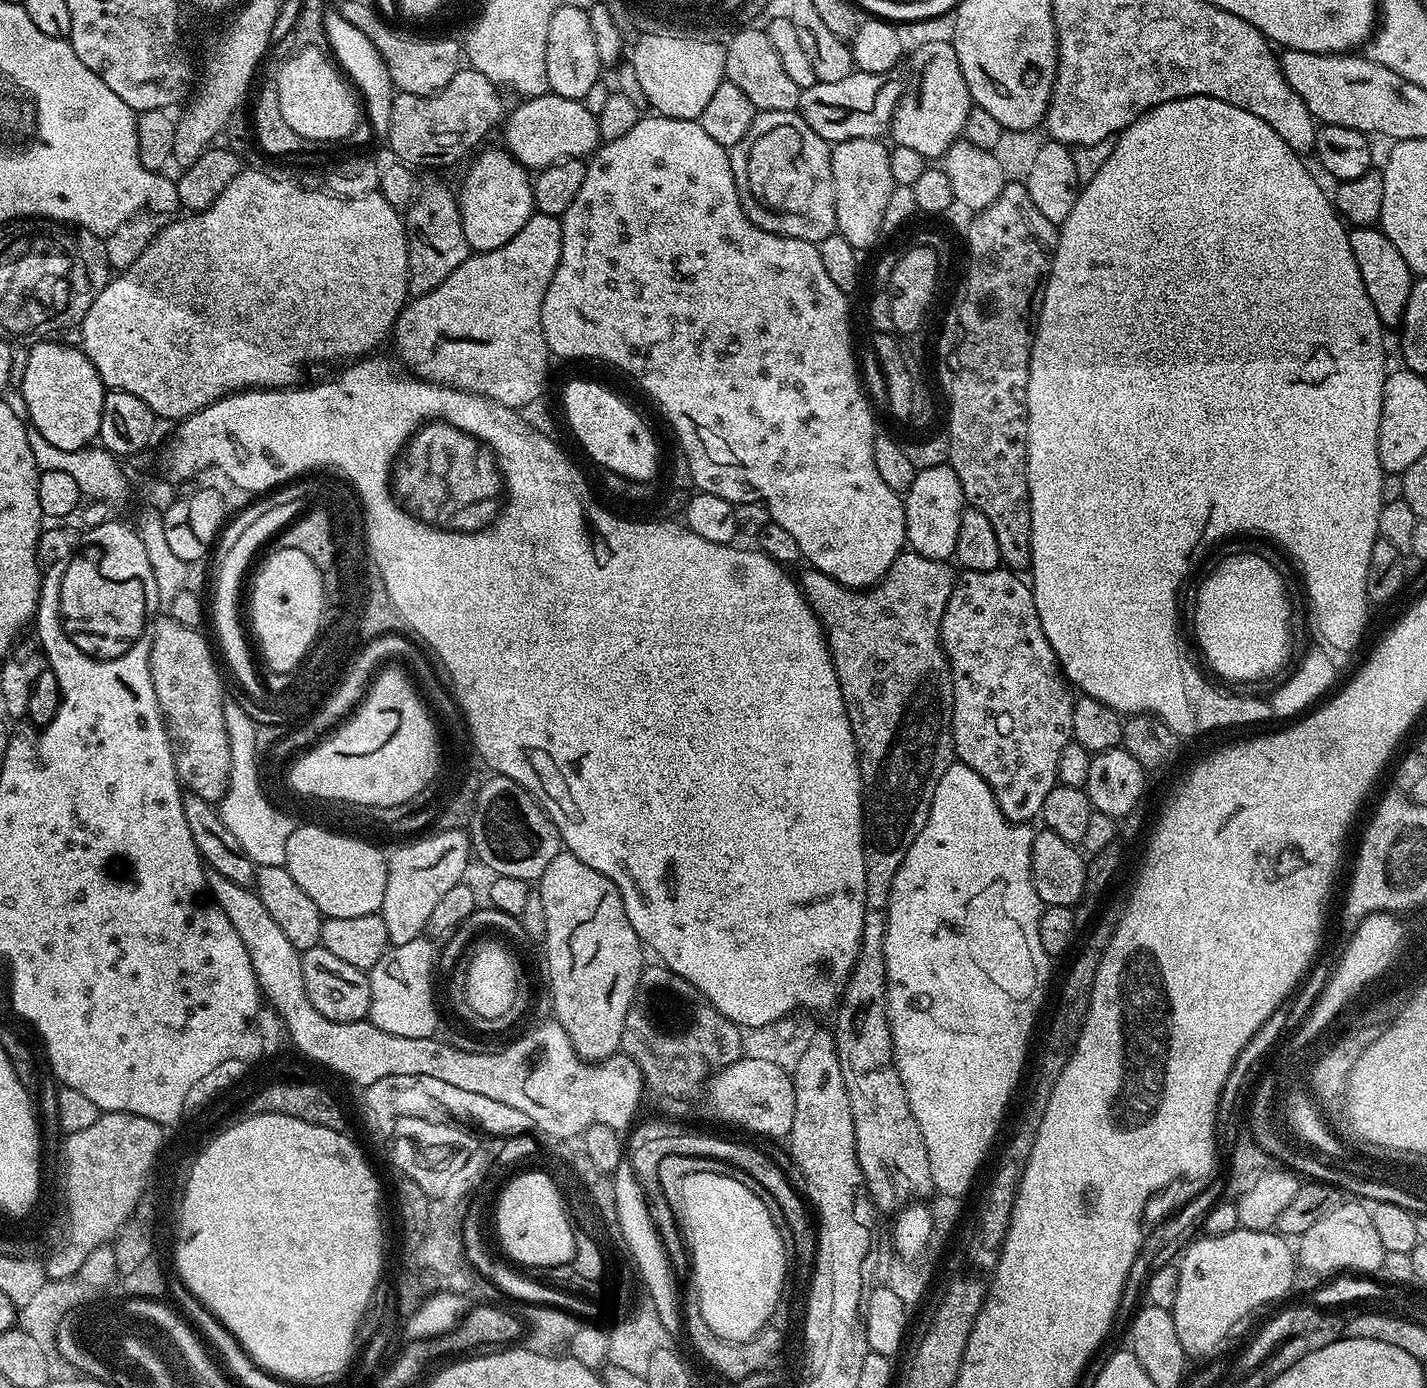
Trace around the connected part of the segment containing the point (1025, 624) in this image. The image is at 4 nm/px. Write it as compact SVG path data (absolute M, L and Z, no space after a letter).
M1003 567L995 568L989 572L961 571L955 577L952 593L946 602L946 610L942 614L940 646L943 659L948 659L948 668L952 671L952 748L956 751L955 759L961 764L970 766L988 783L1002 814L1008 820L1011 820L1013 824L1028 824L1032 822L1032 819L1037 819L1040 816L1046 794L1050 794L1050 790L1055 788L1058 783L1056 779L1058 758L1062 758L1062 750L1070 743L1074 696L1068 693L1069 685L1066 683L1066 677L1061 672L1054 650L1042 630L1042 622L1038 618L1038 610L1034 606L1032 589L1025 581L1023 584L1016 576L1019 575L1015 571L1005 570Z

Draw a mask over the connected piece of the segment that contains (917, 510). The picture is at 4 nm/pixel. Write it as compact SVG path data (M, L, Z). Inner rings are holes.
M951 464L919 469L902 499L907 547L922 554L922 558L951 561L958 546L958 522L962 522L966 507L962 482L958 482L958 474L954 474Z

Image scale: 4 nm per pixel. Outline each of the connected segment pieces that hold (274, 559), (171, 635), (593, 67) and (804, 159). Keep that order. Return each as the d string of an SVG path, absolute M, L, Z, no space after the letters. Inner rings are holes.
M276 548L275 550L272 550L272 553L269 554L268 557L265 558L264 560L264 565L261 566L260 569L257 570L256 572L256 581L253 582L252 584L252 632L251 635L254 637L256 635L256 640L258 643L260 643L260 652L262 655L264 655L264 664L263 667L267 669L267 671L278 671L278 672L291 672L295 673L297 669L301 667L302 661L305 659L305 657L308 656L304 648L312 648L310 646L310 641L312 640L312 635L318 634L320 631L322 631L322 625L325 623L324 619L324 609L325 609L325 586L324 586L324 572L319 568L318 566L314 566L314 562L310 562L310 558L306 558L306 554L302 554L302 550L286 550L285 548Z
M170 618L163 619L157 619L150 632L152 685L176 756L176 775L191 795L218 802L228 788L230 774L230 746L224 717L226 697L220 685L220 672L212 661L203 631L187 628Z
M573 2L561 3L550 18L550 34L546 34L546 78L551 95L567 100L583 101L586 90L601 79L602 65L599 62L594 35L591 34L588 12Z
M757 111L750 130L746 130L746 138L730 149L730 166L744 213L762 230L813 242L825 240L836 232L832 150L829 141L810 130L799 111Z

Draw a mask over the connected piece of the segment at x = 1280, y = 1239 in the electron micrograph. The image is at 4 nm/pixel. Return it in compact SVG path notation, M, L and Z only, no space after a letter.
M1238 1227L1236 1231L1221 1236L1207 1236L1201 1235L1201 1240L1196 1240L1184 1252L1184 1257L1178 1260L1178 1267L1180 1269L1180 1277L1178 1278L1178 1294L1174 1300L1174 1304L1170 1309L1172 1317L1174 1318L1174 1330L1178 1330L1178 1342L1182 1342L1182 1350L1185 1357L1192 1358L1192 1356L1206 1356L1211 1357L1216 1347L1231 1334L1236 1328L1236 1319L1244 1320L1251 1314L1255 1308L1260 1308L1263 1304L1272 1304L1275 1300L1280 1300L1284 1295L1289 1295L1292 1292L1292 1264L1290 1260L1293 1258L1293 1249L1288 1249L1289 1241L1283 1235L1277 1234L1275 1231L1269 1230L1266 1232L1255 1232L1249 1228Z

